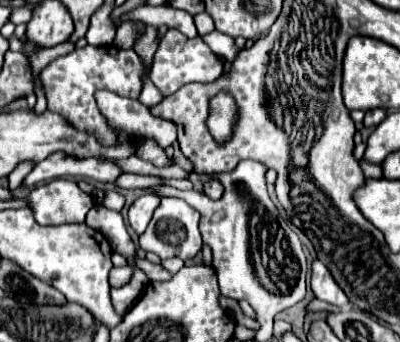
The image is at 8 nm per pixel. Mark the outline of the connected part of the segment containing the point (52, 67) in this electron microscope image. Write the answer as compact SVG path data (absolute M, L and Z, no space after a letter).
M87 45L83 49L75 49L69 55L63 55L51 61L41 71L41 81L47 95L47 109L53 113L59 113L67 121L71 121L77 129L95 133L103 145L115 145L117 133L109 129L105 117L99 113L95 91L107 89L117 95L137 99L143 87L143 79L141 79L143 71L145 71L143 61L137 57L133 49L123 51L123 49L117 49L115 45L109 45L109 47Z

